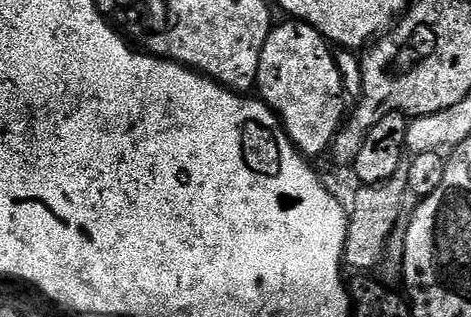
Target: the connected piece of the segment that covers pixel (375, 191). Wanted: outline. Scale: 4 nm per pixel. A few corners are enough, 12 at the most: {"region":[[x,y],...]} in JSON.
{"region":[[409,159],[357,188],[344,263],[376,269],[409,189]]}

